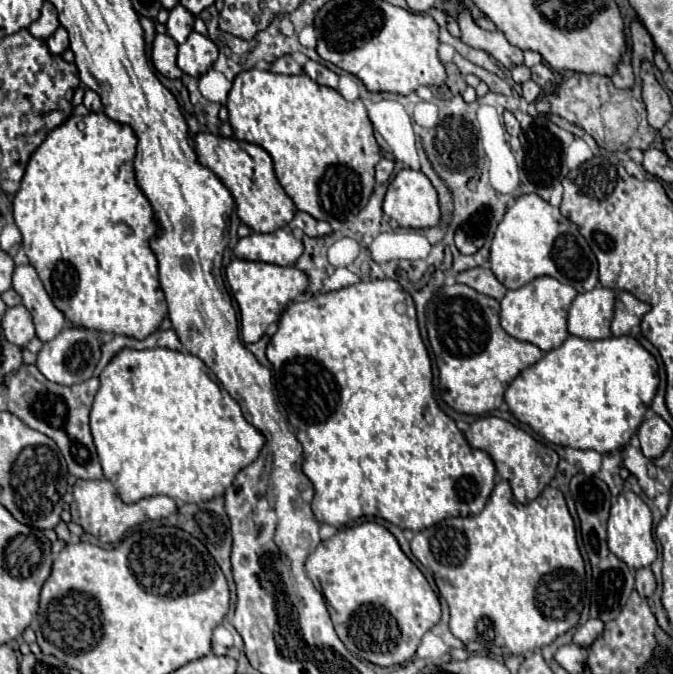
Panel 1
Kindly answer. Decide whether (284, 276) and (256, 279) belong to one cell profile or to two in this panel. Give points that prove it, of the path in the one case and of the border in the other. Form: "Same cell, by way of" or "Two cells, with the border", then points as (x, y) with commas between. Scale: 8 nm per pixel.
Same cell, by way of (271, 281)

